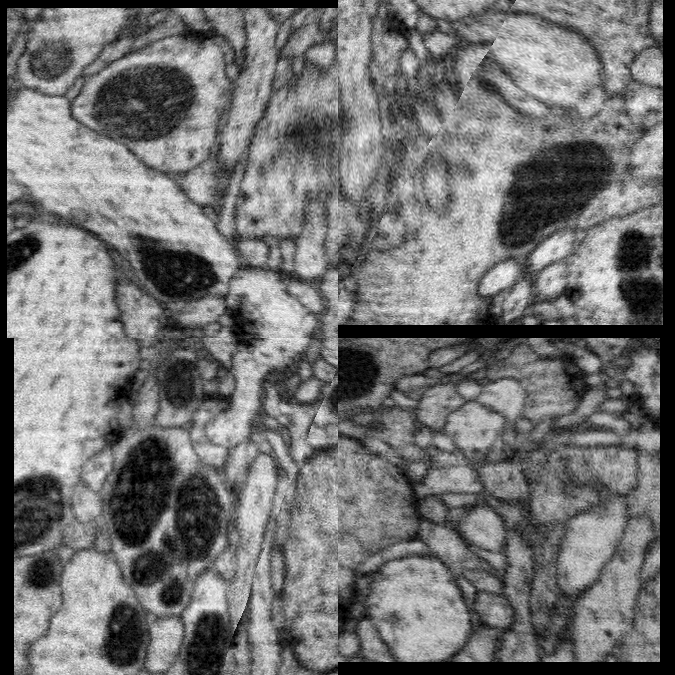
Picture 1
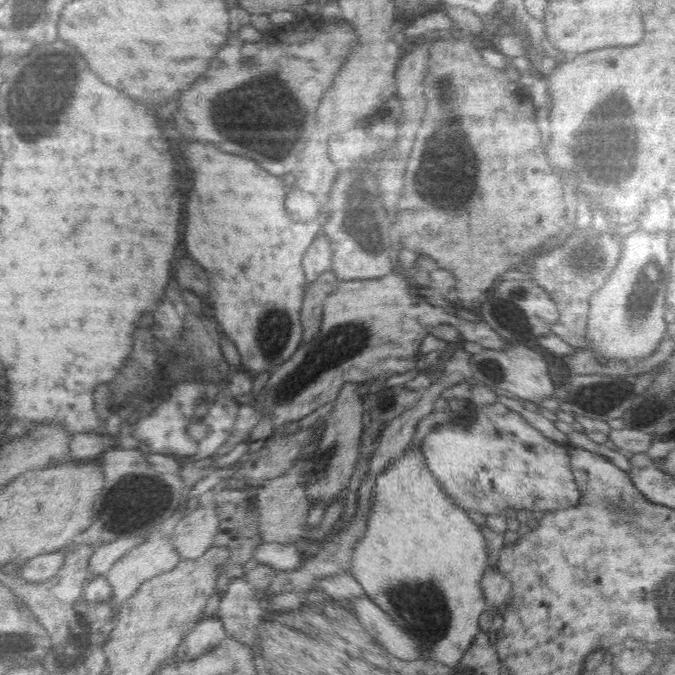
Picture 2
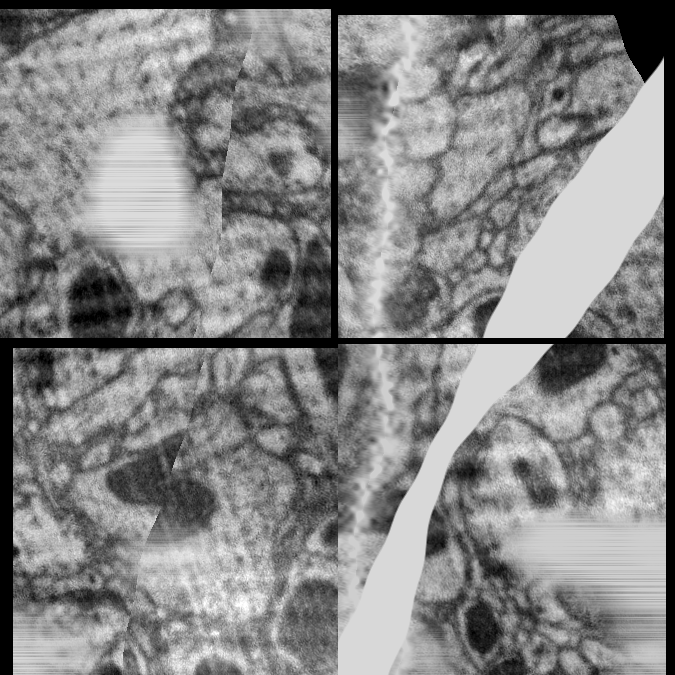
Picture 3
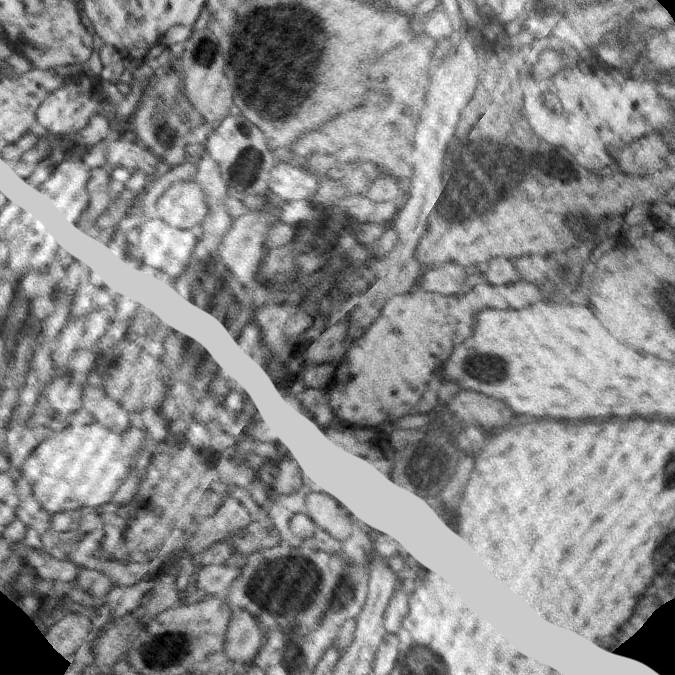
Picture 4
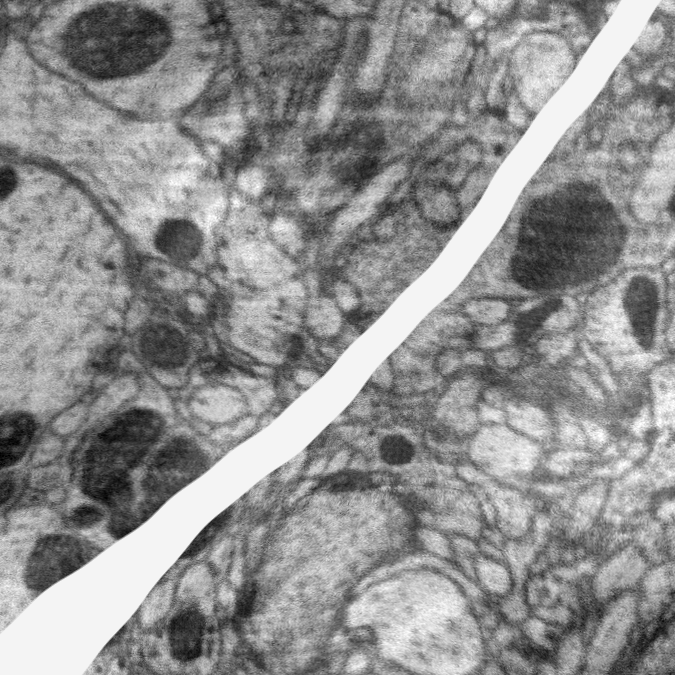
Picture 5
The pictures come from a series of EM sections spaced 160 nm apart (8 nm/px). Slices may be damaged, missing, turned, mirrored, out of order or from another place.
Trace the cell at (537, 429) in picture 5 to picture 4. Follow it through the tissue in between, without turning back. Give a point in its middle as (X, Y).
(182, 207)

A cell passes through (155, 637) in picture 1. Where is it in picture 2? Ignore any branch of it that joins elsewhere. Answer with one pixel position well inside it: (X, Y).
(195, 531)

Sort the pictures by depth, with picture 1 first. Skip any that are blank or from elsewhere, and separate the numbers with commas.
1, 5, 4, 2, 3

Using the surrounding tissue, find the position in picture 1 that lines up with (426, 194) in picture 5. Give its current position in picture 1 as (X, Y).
(423, 180)

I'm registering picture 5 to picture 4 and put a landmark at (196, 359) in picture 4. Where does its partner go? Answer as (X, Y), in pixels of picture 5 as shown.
(421, 446)

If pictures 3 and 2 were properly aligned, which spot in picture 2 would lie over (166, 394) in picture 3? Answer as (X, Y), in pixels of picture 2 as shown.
(363, 150)

